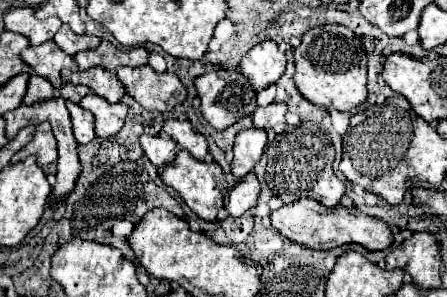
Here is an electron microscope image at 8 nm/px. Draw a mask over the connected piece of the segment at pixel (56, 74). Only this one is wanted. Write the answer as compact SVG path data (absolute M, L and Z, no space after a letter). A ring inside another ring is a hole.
M48 40L40 46L28 46L22 50L20 58L24 62L28 62L28 66L34 68L36 74L48 78L54 86L64 84L60 70L62 68L70 68L70 70L78 70L74 58L70 54L64 54L64 50L60 50L56 46L54 40Z

